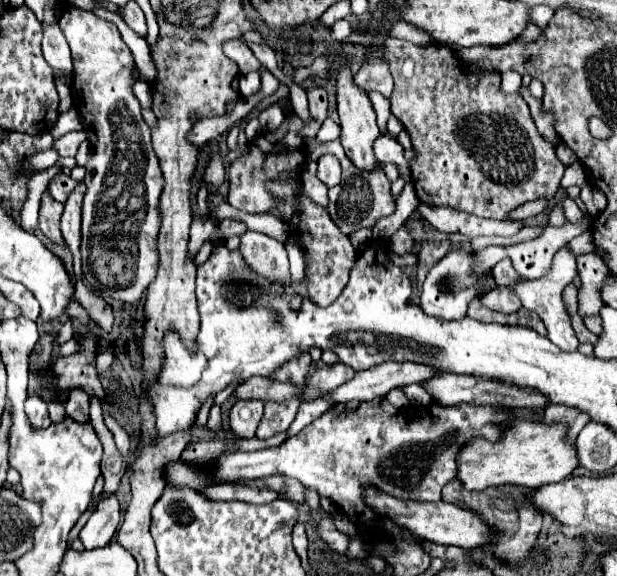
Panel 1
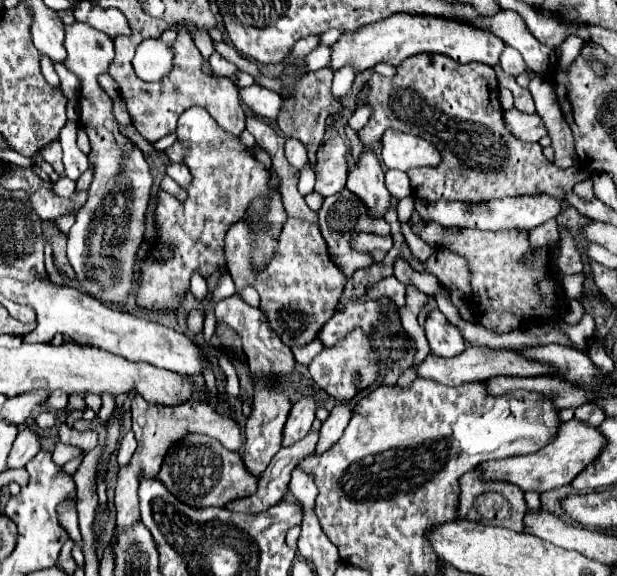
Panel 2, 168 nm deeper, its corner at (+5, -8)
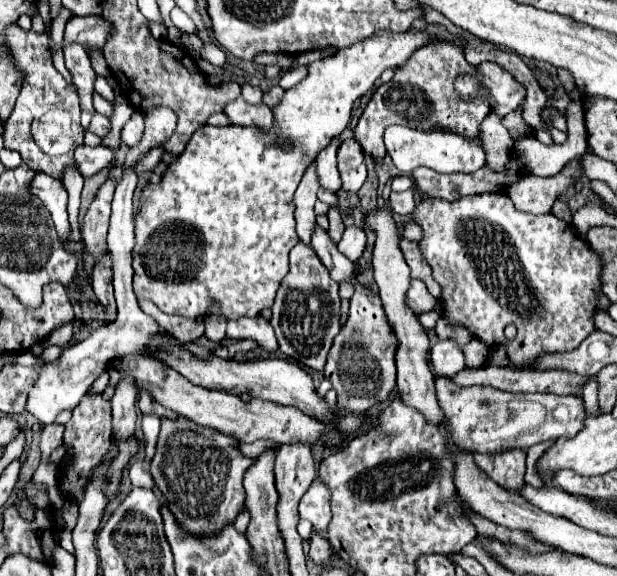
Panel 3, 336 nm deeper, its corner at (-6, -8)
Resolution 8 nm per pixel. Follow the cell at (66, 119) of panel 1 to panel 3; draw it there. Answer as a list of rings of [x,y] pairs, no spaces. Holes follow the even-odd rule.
[[[79,146],[79,150],[75,150],[75,160],[77,160],[77,166],[79,166],[79,172],[83,176],[91,176],[91,174],[97,174],[99,170],[107,168],[113,164],[115,160],[115,150],[113,148],[107,148],[107,146]]]

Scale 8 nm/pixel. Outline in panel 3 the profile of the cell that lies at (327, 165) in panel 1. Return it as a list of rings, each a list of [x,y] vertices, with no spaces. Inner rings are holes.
[[[353,138],[345,140],[337,152],[337,160],[339,160],[341,180],[343,180],[343,190],[357,192],[367,180],[365,158],[363,158],[363,150],[357,144],[357,140]]]

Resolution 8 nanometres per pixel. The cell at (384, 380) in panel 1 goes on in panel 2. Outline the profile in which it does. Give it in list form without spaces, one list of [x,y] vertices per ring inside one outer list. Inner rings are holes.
[[[468,346],[460,356],[454,358],[440,358],[436,354],[428,354],[426,360],[416,368],[416,376],[424,378],[424,380],[432,380],[444,386],[462,386],[462,384],[470,384],[470,382],[480,382],[480,380],[488,380],[490,376],[546,376],[552,370],[544,364],[538,362],[530,362],[524,360],[522,356],[518,356],[512,350],[492,350],[492,348],[478,348],[478,346]]]

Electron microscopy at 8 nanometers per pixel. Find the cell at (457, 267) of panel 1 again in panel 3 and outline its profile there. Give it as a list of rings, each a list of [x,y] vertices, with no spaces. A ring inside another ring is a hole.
[[[443,340],[433,346],[429,354],[429,366],[433,370],[433,376],[451,378],[465,368],[465,356],[453,340]]]

